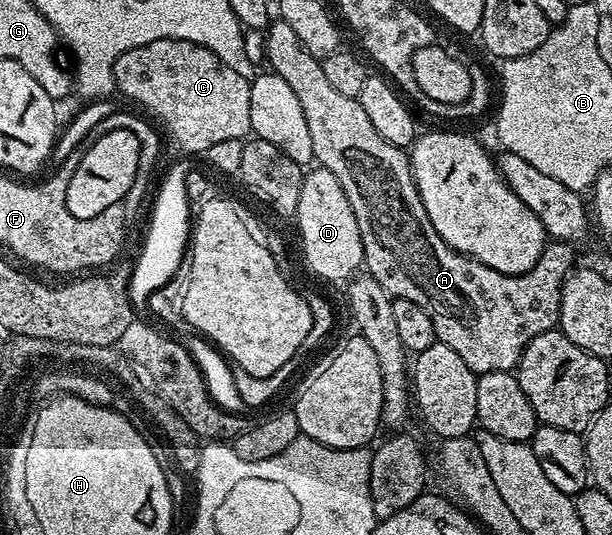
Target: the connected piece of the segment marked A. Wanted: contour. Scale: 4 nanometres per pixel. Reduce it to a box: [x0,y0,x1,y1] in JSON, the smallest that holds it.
[264,19,576,375]

